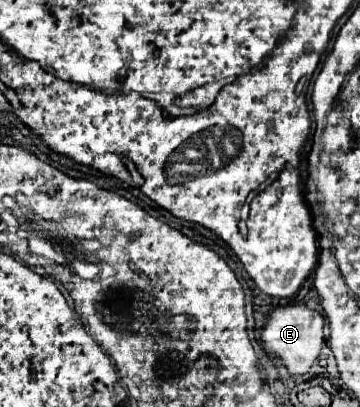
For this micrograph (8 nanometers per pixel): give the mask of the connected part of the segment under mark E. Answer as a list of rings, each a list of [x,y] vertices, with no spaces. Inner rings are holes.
[[[307,304],[275,306],[269,312],[267,324],[261,330],[261,340],[265,344],[265,350],[279,356],[291,374],[305,374],[309,372],[311,364],[317,360],[321,346],[325,342],[323,326],[325,326],[325,318],[317,310],[309,308]]]

